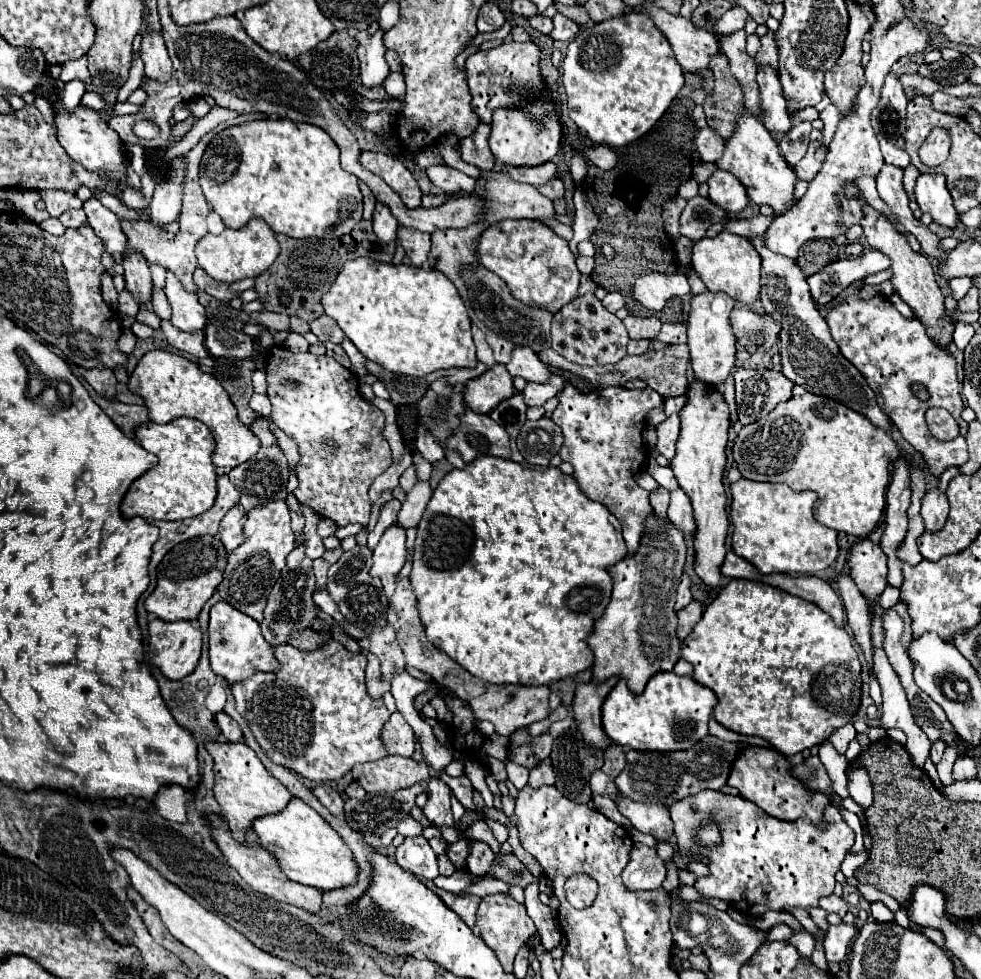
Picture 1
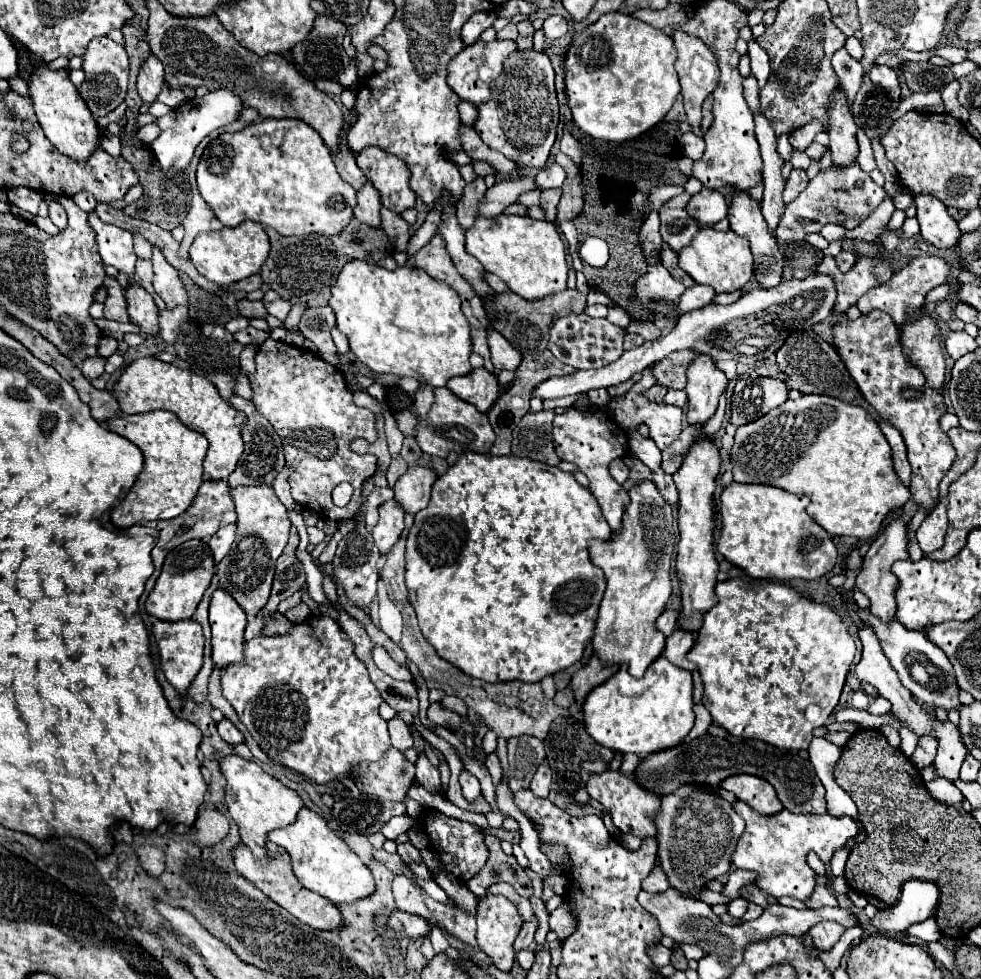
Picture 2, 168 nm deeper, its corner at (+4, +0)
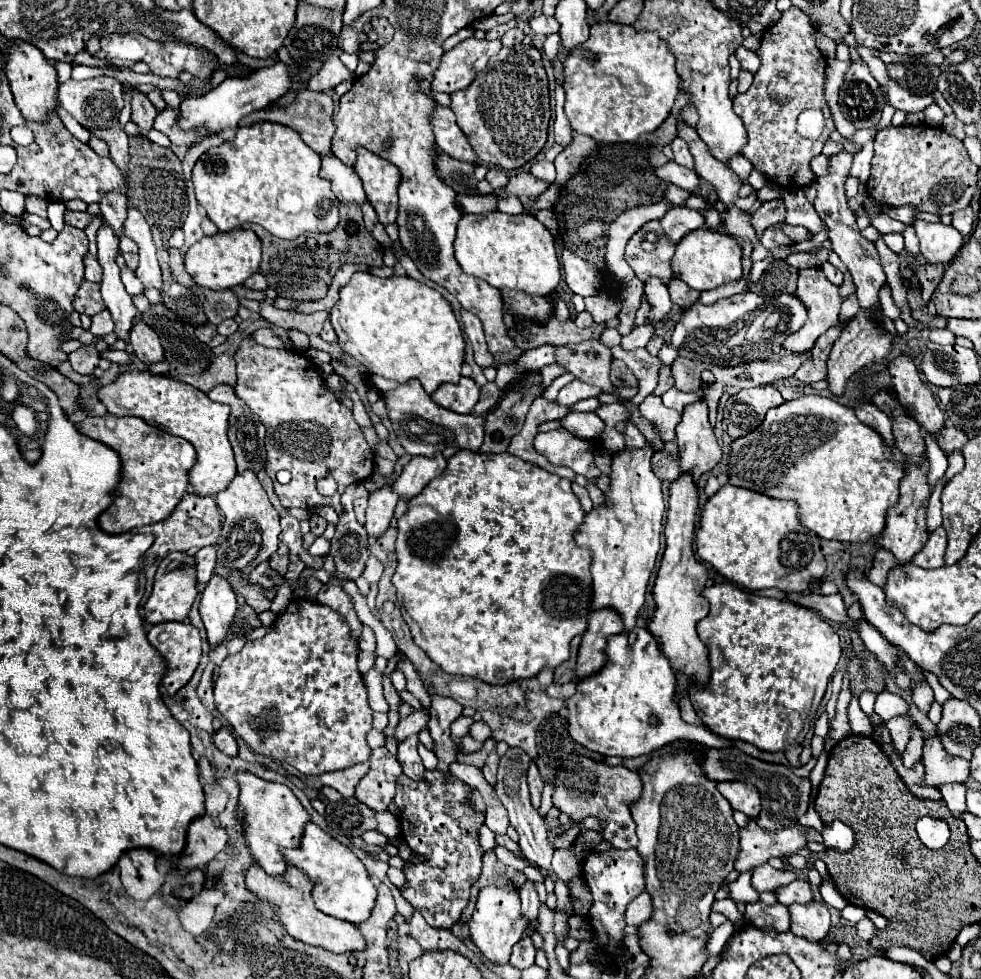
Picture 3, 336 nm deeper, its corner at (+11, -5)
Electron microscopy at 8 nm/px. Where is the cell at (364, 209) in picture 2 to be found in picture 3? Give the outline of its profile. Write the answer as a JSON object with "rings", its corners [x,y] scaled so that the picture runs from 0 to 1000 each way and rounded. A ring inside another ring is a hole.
{"rings":[[[340,158],[328,160],[328,181],[338,185],[338,195],[343,197],[347,207],[365,207],[373,205],[373,197],[369,193],[369,185],[363,175],[351,166],[347,166]]]}

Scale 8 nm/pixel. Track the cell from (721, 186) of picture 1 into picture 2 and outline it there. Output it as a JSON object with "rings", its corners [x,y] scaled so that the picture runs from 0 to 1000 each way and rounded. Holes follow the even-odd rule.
{"rings":[[[717,192],[702,204],[698,215],[702,217],[702,221],[706,221],[706,225],[710,225],[713,231],[727,231],[741,221],[741,210],[743,208],[739,200],[725,192]]]}

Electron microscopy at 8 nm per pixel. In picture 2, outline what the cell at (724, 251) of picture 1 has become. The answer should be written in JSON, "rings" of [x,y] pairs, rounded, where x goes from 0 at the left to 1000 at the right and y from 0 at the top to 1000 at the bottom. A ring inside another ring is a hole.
{"rings":[[[715,233],[702,251],[692,257],[692,272],[710,288],[725,292],[733,298],[747,298],[759,294],[768,280],[768,261],[761,249],[761,243],[751,241],[749,237],[731,237],[729,233]]]}

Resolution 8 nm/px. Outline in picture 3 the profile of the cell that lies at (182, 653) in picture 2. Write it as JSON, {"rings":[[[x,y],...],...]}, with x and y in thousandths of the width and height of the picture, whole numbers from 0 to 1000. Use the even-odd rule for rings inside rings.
{"rings":[[[192,634],[161,636],[155,638],[155,642],[151,645],[151,655],[163,665],[169,675],[169,687],[165,698],[171,710],[177,710],[194,696],[204,677],[204,647]]]}

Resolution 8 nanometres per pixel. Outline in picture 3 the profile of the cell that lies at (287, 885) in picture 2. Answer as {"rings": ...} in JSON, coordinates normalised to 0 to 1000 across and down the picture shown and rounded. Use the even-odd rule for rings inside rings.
{"rings":[[[255,884],[249,890],[249,898],[251,898],[251,906],[265,920],[271,920],[271,922],[277,924],[277,928],[285,937],[287,945],[292,947],[294,955],[298,955],[300,959],[310,961],[314,965],[330,967],[330,969],[334,969],[338,973],[353,973],[353,971],[371,969],[373,961],[367,955],[363,945],[359,945],[355,941],[347,941],[347,939],[343,941],[343,937],[336,937],[336,935],[332,935],[332,933],[328,933],[326,928],[320,926],[320,920],[316,916],[318,900],[314,900],[314,896],[310,896],[310,892],[306,892],[306,888],[302,888],[300,884],[294,884],[287,894],[273,894],[263,884]]]}

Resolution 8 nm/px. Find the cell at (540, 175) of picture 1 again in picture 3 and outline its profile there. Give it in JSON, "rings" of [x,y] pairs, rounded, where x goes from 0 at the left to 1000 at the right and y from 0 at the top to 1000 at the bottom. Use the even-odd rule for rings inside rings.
{"rings":[[[446,109],[440,128],[442,128],[442,138],[446,142],[446,150],[455,158],[475,164],[475,166],[481,166],[481,169],[487,169],[489,162],[483,156],[481,148],[477,146],[477,140],[473,138],[473,134],[465,128],[465,120],[463,120],[461,111]]]}

